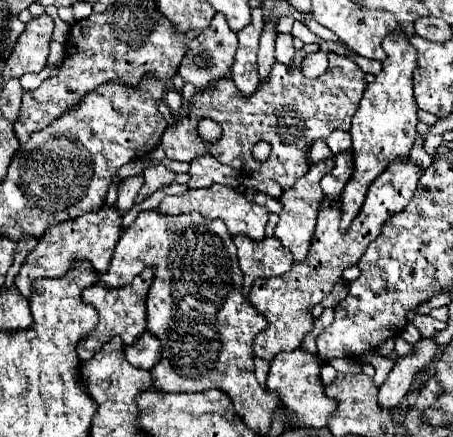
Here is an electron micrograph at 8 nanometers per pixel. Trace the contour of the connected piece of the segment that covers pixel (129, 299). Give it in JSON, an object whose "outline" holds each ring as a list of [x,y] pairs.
{"outline":[[[148,267],[140,275],[136,275],[130,285],[108,289],[104,283],[96,283],[96,285],[90,285],[82,291],[82,301],[92,305],[100,317],[98,327],[86,339],[82,339],[78,343],[76,351],[82,361],[90,361],[94,357],[94,353],[104,343],[108,343],[112,337],[120,337],[124,341],[124,345],[128,347],[128,343],[134,343],[146,331],[146,295],[148,295],[148,287],[152,283],[152,277],[154,277],[154,269]]]}

